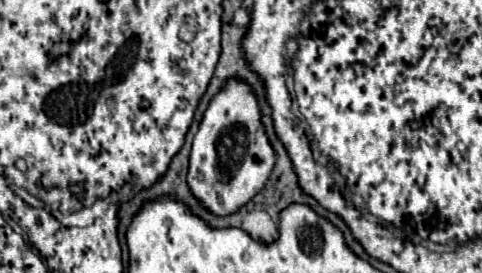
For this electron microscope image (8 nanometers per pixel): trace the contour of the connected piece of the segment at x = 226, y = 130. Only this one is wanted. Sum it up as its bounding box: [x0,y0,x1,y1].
[188,76,276,216]

